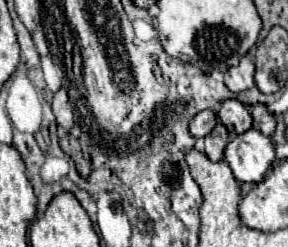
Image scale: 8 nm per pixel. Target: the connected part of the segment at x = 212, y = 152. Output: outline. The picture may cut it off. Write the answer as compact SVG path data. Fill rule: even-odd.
M218 122L218 126L206 136L206 146L204 146L204 154L218 162L218 160L224 160L224 148L226 148L226 142L230 140L230 132L226 130L226 126L222 126Z

